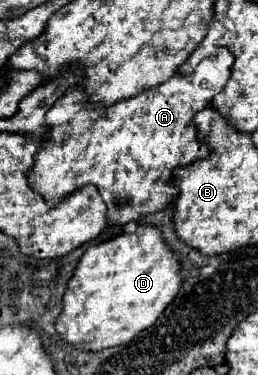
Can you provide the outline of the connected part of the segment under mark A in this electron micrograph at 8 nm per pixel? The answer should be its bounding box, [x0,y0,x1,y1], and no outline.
[26,48,232,226]

